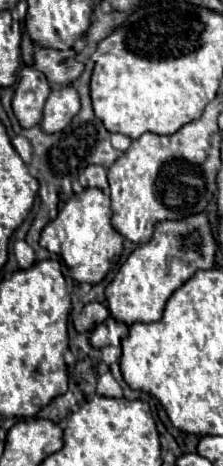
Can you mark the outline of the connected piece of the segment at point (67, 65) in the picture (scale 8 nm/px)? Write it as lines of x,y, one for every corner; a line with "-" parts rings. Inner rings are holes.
36,47
34,67
42,71
52,85
70,85
84,71
84,63
76,59
74,49
58,51
58,49

